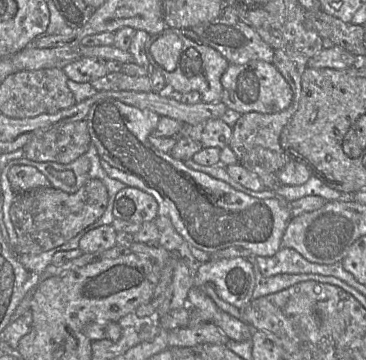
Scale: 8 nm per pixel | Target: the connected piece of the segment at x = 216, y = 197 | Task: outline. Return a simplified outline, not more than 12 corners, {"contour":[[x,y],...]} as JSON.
{"contour":[[114,98],[86,118],[107,175],[152,195],[211,254],[275,255],[288,202],[158,150],[160,117]]}

